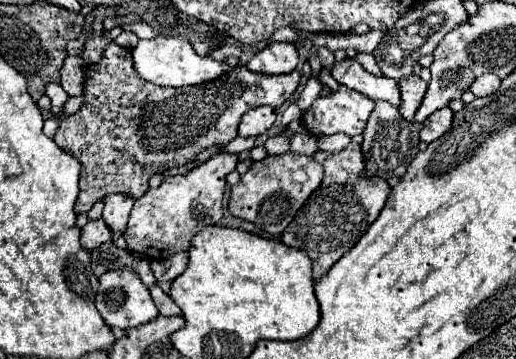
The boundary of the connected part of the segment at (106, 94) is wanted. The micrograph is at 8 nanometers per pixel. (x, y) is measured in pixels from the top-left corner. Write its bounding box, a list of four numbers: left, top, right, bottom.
[55,44,301,214]

